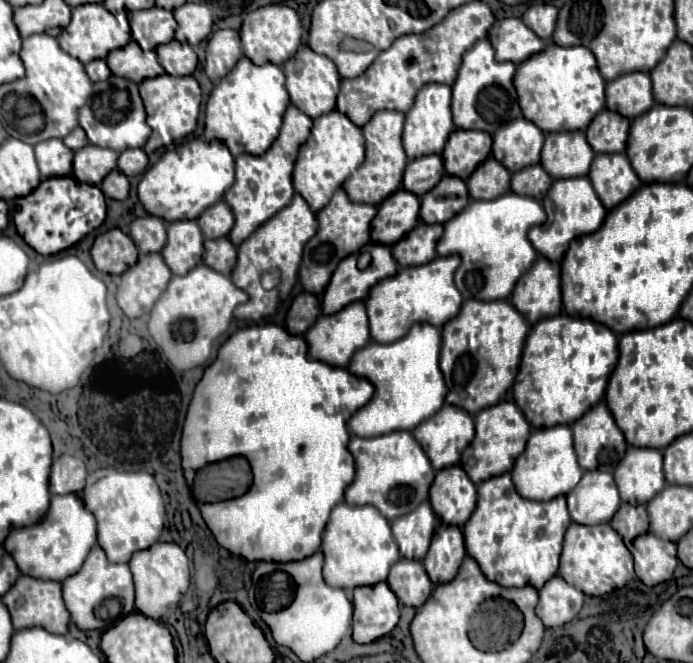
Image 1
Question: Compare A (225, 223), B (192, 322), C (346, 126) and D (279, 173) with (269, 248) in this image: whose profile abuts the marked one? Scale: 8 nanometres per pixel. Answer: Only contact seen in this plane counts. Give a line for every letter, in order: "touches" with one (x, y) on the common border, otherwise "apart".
A: apart
B: touches (242, 290)
C: touches (306, 202)
D: touches (268, 219)

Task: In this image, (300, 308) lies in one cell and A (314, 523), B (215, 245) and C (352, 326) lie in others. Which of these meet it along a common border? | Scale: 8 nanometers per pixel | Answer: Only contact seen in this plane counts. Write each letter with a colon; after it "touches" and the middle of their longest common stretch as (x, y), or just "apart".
A: touches (291, 332)
B: apart
C: touches (313, 324)

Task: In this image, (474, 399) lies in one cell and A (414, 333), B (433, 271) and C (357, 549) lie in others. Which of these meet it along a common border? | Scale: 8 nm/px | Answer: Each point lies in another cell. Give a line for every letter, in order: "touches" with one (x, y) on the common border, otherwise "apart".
A: touches (440, 367)
B: touches (454, 316)
C: apart

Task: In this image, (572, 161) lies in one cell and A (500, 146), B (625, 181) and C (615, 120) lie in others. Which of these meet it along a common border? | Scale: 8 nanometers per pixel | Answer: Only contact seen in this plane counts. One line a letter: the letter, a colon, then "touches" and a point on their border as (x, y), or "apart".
A: touches (541, 148)
B: touches (590, 164)
C: touches (588, 143)

